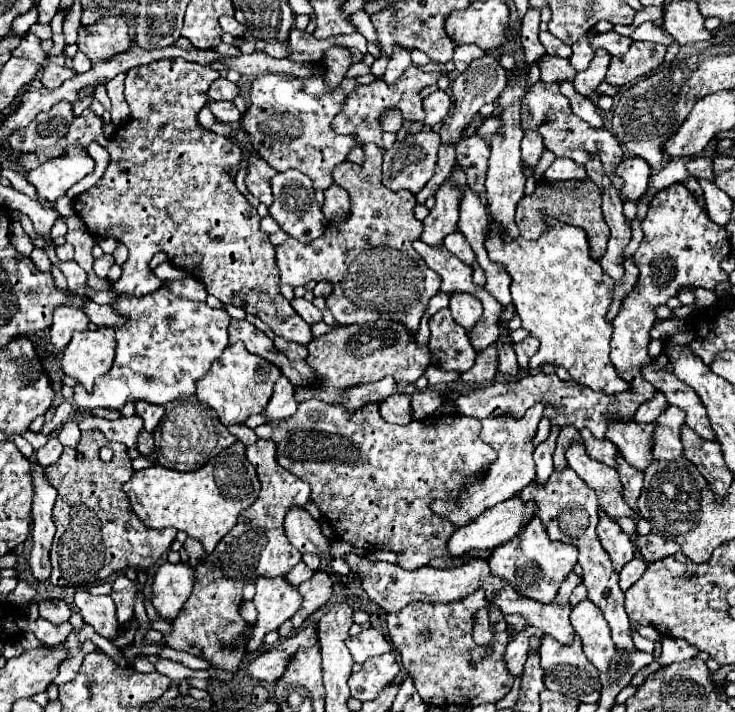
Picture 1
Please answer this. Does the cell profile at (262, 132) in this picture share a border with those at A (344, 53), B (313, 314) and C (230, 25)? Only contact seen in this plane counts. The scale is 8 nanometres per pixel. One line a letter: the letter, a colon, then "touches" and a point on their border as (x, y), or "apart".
A: touches (328, 84)
B: apart
C: apart

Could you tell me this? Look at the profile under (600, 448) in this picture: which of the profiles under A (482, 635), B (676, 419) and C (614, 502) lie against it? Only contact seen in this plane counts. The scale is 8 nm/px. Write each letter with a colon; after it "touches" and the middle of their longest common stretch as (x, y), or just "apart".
A: apart
B: apart
C: touches (595, 458)

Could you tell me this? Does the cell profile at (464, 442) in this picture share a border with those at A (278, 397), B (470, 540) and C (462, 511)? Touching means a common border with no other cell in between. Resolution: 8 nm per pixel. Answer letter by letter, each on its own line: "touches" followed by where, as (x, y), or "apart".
A: touches (284, 418)
B: touches (446, 543)
C: touches (465, 482)

